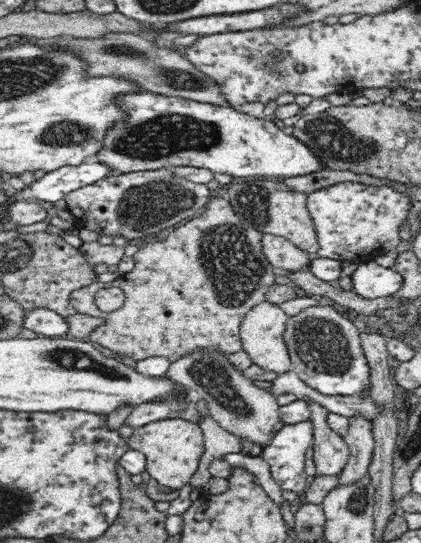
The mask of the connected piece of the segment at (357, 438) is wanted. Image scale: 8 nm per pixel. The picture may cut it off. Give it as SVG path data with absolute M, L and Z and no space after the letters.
M354 414L348 418L350 426L343 439L349 446L350 459L338 475L340 485L356 483L357 479L368 472L375 451L373 423L370 418L362 414Z

